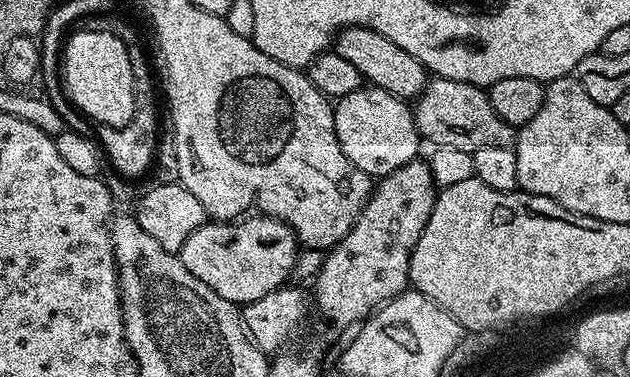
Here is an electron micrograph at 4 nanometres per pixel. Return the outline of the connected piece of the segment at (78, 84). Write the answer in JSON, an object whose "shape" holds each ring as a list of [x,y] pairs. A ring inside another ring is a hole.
{"shape":[[[86,28],[83,32],[74,30],[69,33],[60,57],[60,71],[66,82],[66,93],[75,109],[83,117],[95,120],[95,125],[103,128],[123,128],[134,113],[134,79],[132,78],[132,62],[128,62],[128,50],[124,42],[113,30],[101,32],[98,28]]]}

